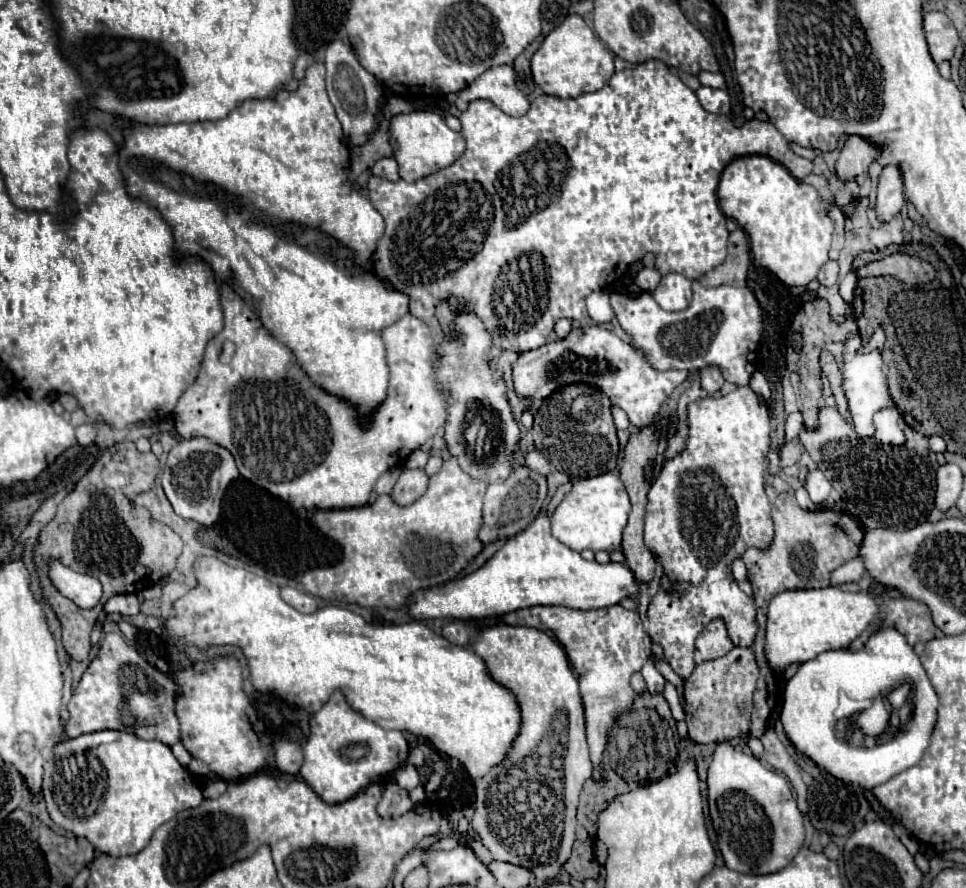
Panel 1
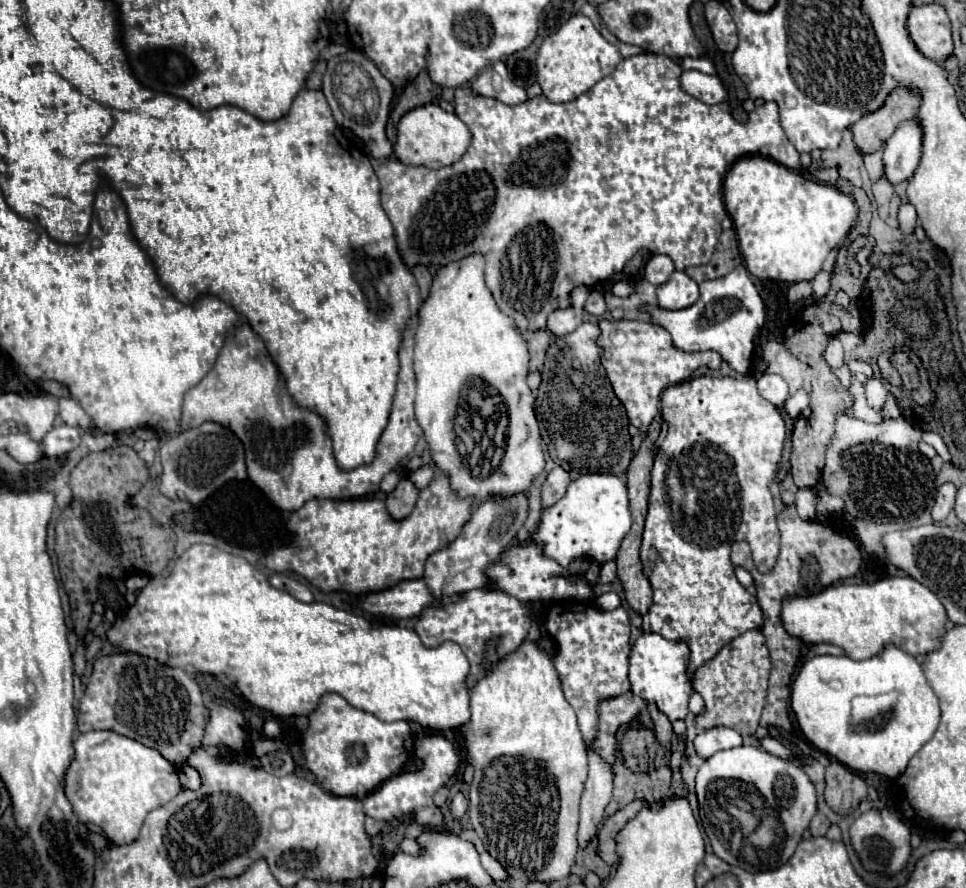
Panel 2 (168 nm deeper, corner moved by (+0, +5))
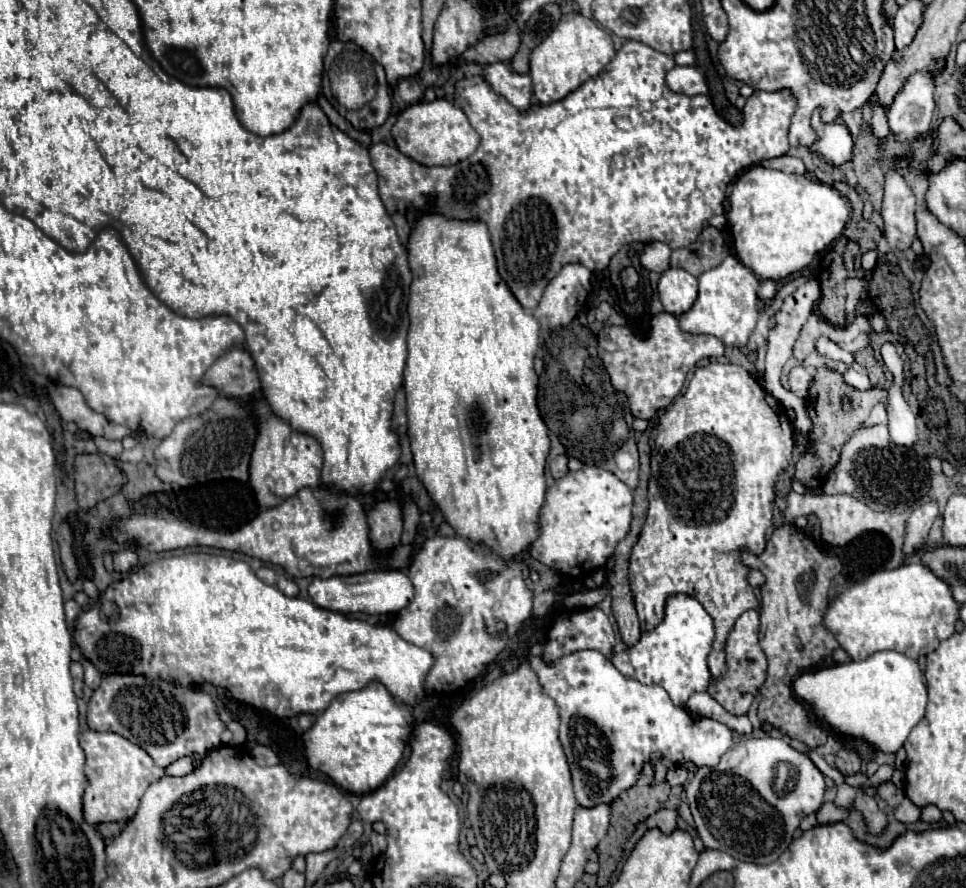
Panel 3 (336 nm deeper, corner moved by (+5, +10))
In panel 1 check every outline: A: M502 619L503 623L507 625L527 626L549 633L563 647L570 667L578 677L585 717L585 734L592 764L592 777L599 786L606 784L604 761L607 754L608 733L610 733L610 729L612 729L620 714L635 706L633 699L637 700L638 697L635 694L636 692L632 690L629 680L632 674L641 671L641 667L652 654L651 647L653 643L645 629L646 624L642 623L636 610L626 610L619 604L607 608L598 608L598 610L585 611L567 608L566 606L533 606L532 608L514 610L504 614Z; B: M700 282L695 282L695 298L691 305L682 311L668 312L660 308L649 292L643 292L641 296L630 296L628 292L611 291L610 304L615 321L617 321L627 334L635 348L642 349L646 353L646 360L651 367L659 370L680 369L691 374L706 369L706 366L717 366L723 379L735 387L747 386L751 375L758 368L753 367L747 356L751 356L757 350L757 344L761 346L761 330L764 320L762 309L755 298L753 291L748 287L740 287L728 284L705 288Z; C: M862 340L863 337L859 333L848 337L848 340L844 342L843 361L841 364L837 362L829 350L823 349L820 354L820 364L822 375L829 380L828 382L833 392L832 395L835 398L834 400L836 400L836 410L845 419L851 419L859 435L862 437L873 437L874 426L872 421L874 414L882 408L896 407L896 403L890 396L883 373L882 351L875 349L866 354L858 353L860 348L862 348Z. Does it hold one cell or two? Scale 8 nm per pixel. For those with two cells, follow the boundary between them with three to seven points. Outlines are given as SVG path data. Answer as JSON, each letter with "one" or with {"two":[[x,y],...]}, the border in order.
{"A":"one","B":"one","C":{"two":[[840,364],[841,386],[847,402],[849,417]]}}

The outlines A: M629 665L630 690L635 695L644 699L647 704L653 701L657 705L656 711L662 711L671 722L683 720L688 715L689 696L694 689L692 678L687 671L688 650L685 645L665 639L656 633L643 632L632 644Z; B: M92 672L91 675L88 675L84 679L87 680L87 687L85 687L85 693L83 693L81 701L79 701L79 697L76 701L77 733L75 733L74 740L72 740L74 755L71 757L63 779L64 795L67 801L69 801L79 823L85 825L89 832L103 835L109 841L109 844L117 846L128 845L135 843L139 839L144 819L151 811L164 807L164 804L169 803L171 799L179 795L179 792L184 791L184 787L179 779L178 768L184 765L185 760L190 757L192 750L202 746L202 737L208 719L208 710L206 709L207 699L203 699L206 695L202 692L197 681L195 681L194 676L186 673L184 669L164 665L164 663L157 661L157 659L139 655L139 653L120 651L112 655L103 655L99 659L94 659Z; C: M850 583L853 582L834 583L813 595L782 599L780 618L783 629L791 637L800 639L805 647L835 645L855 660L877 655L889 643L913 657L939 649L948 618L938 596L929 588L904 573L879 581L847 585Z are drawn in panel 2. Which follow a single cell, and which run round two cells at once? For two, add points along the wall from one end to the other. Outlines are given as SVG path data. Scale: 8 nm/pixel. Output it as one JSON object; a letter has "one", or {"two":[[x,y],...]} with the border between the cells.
{"A":"one","B":{"two":[[77,733],[97,729],[113,730],[134,738],[142,744],[152,746],[177,768]]},"C":"one"}

